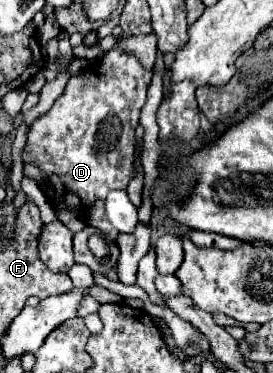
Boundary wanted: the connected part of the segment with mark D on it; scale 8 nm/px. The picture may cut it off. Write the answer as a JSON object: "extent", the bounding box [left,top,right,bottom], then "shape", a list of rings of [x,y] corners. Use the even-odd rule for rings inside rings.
{"extent":[23,44,151,210],"shape":[[[113,44],[93,68],[71,76],[53,108],[31,124],[23,160],[37,162],[45,172],[53,188],[53,202],[79,210],[89,208],[93,200],[105,198],[111,190],[127,188],[133,172],[135,128],[151,76],[133,54]]]}

